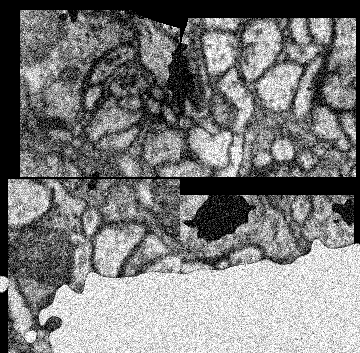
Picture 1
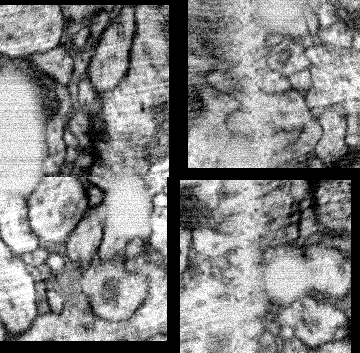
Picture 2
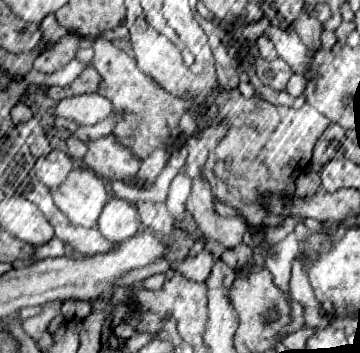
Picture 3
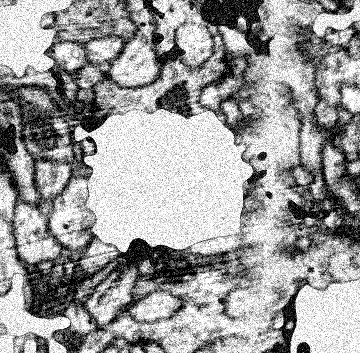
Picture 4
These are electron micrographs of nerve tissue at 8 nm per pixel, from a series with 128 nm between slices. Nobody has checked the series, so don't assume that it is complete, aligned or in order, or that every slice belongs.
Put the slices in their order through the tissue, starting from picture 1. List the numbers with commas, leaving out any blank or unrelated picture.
1, 2, 4, 3

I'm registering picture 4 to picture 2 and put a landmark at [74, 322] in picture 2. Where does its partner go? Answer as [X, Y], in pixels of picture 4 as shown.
[76, 331]

